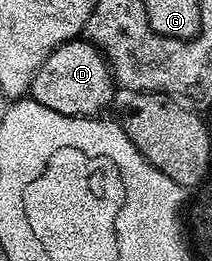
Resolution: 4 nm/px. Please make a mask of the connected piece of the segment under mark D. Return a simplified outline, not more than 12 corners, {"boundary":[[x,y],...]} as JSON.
{"boundary":[[91,42],[54,48],[30,96],[62,116],[112,102],[107,58]]}

